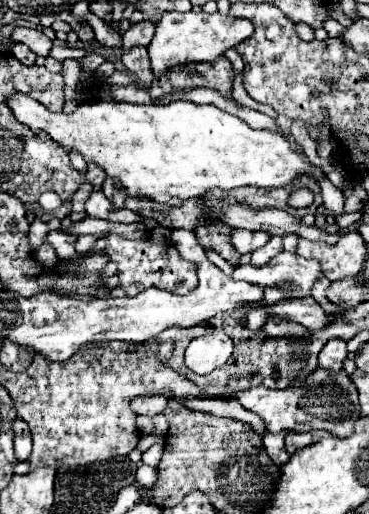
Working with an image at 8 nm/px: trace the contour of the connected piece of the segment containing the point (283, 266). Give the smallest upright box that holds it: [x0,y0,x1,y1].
[233,251,323,297]

